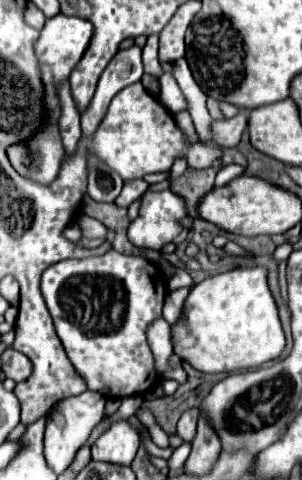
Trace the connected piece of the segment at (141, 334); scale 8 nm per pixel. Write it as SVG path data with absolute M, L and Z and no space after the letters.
M116 250L96 258L64 260L44 272L42 296L54 320L56 334L62 340L72 366L84 378L88 390L100 392L106 398L124 398L144 394L158 382L154 356L146 342L146 328L152 320L162 316L162 304L166 298L166 276L156 268L156 264L140 256L118 254Z

